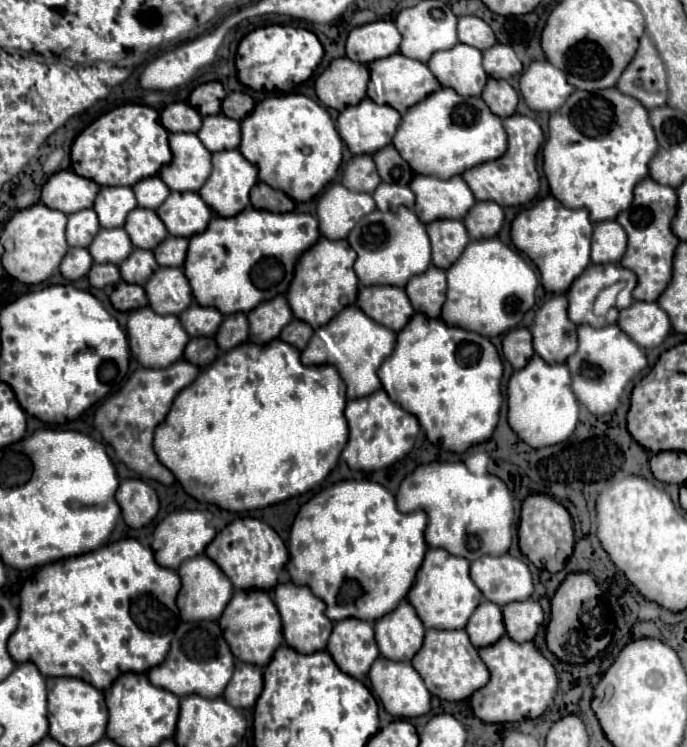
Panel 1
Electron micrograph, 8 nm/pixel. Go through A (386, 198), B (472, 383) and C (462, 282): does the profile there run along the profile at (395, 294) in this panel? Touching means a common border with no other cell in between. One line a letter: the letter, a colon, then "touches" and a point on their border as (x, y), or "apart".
A: apart
B: touches (407, 322)
C: apart

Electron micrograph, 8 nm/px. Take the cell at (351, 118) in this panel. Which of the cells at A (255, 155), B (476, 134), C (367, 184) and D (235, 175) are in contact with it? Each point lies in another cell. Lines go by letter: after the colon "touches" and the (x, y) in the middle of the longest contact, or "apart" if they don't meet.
A: touches (338, 133)
B: touches (397, 129)
C: touches (362, 154)
D: apart

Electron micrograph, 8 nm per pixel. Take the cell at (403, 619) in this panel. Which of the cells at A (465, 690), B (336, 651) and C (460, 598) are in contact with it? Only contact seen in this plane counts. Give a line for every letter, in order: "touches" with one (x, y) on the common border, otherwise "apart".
A: touches (420, 646)
B: touches (375, 639)
C: touches (416, 613)

